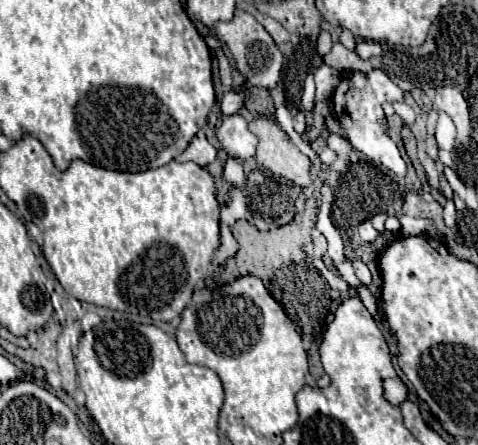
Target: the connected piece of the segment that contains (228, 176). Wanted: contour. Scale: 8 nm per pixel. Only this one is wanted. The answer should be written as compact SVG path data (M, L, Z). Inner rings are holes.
M228 157L226 167L224 167L224 179L232 185L232 187L242 187L244 185L244 171L242 171L242 161L238 157Z

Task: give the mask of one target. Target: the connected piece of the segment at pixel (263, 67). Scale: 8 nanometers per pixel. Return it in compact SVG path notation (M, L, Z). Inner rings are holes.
M238 9L232 21L216 23L214 31L230 47L230 53L236 59L238 71L248 79L248 83L252 83L256 87L268 87L268 89L272 89L272 85L274 87L278 85L280 69L282 69L282 53L276 47L270 33L250 13L244 13Z

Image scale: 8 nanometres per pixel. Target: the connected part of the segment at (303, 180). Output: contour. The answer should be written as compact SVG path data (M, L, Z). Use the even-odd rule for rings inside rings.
M256 117L250 123L250 131L260 137L256 161L264 171L270 171L274 177L286 177L300 187L312 185L308 157L298 151L276 119Z

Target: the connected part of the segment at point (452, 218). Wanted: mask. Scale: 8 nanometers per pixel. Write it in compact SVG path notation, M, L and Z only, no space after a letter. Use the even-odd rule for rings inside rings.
M447 200L443 207L443 219L448 227L455 227L457 224L457 210L453 200Z

